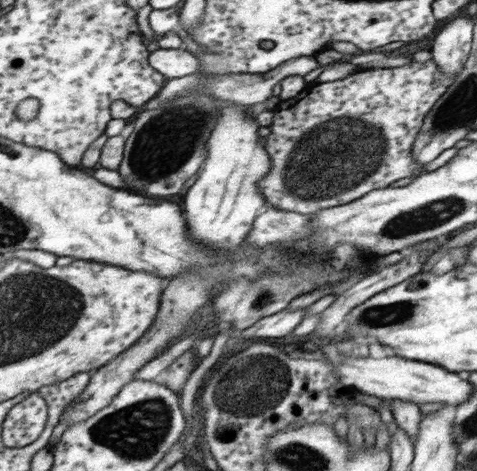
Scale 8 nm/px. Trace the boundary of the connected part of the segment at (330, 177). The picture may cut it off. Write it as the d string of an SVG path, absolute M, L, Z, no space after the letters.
M413 59L410 63L394 67L394 69L370 69L370 71L362 71L362 73L354 73L342 81L332 81L310 85L304 88L296 97L292 99L281 100L274 109L274 117L272 125L270 125L270 134L266 136L266 148L273 161L273 167L265 179L261 181L261 192L266 191L266 199L272 208L285 212L296 212L302 215L316 214L320 210L331 208L334 206L344 205L354 200L360 199L369 191L384 189L390 186L394 181L398 181L403 177L412 177L412 175L420 175L422 165L418 165L412 159L412 144L416 139L416 134L420 131L420 125L426 117L426 113L434 107L434 104L440 99L442 94L454 83L456 76L452 74L444 74L438 64L432 60L424 61L424 63L415 62Z

